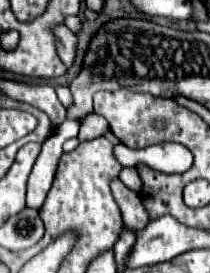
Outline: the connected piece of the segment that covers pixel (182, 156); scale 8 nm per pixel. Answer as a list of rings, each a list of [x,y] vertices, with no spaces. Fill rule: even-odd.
[[[118,143],[118,145],[114,145],[114,157],[124,167],[136,167],[136,163],[144,163],[150,169],[160,171],[160,173],[168,173],[168,175],[170,173],[184,173],[192,167],[190,151],[182,145],[178,145],[178,143],[160,143],[160,145],[150,145],[150,147],[144,147],[144,149],[128,149],[126,145]]]

